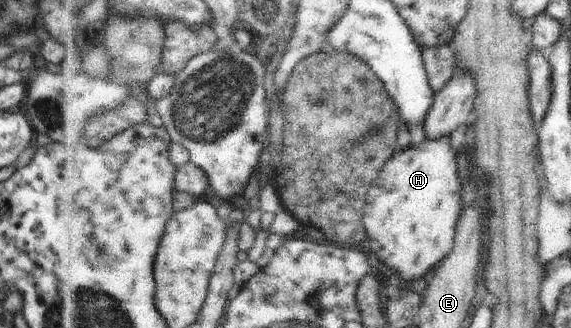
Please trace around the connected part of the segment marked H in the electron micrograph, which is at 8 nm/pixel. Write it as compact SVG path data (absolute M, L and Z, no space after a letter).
M427 138L421 146L397 153L375 182L364 216L368 246L375 263L392 269L402 284L431 278L437 266L451 256L456 245L455 230L463 214L463 182L459 176L459 154L455 152L451 138L432 141Z

